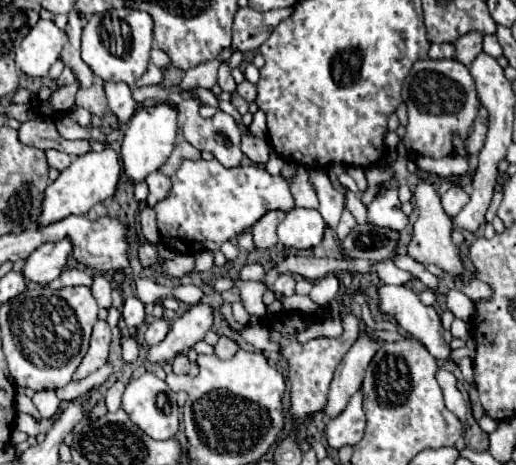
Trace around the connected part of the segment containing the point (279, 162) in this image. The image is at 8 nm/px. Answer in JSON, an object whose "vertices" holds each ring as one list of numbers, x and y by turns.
{"vertices":[[269,145,269,149,271,149,271,155,269,155,269,163,265,165,265,169,267,169,271,175,279,175,281,169,283,169,283,165,285,165,285,159,275,153,273,145]]}

